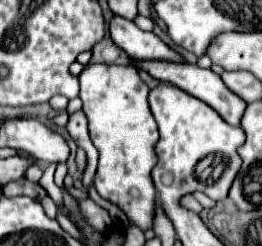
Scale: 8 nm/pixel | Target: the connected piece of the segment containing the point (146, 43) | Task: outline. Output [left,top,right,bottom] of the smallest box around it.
[109,16,185,62]

